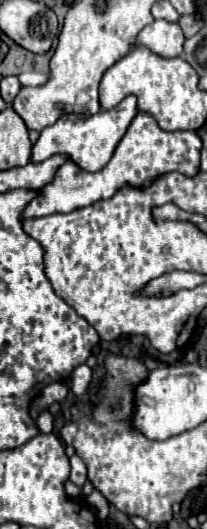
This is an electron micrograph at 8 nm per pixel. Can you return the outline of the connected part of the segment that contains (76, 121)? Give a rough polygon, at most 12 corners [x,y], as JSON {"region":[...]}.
{"region":[[136,97],[40,131],[32,163],[68,155],[100,171],[136,115]]}

